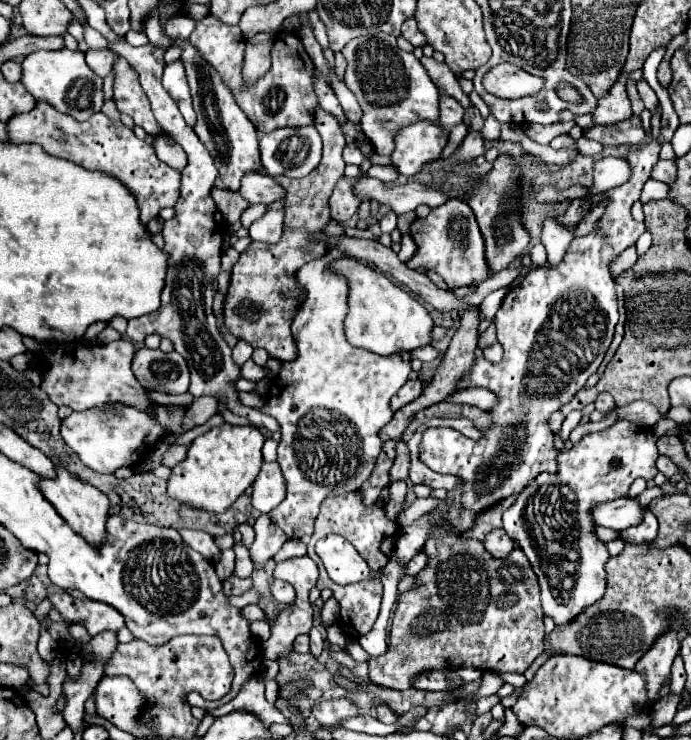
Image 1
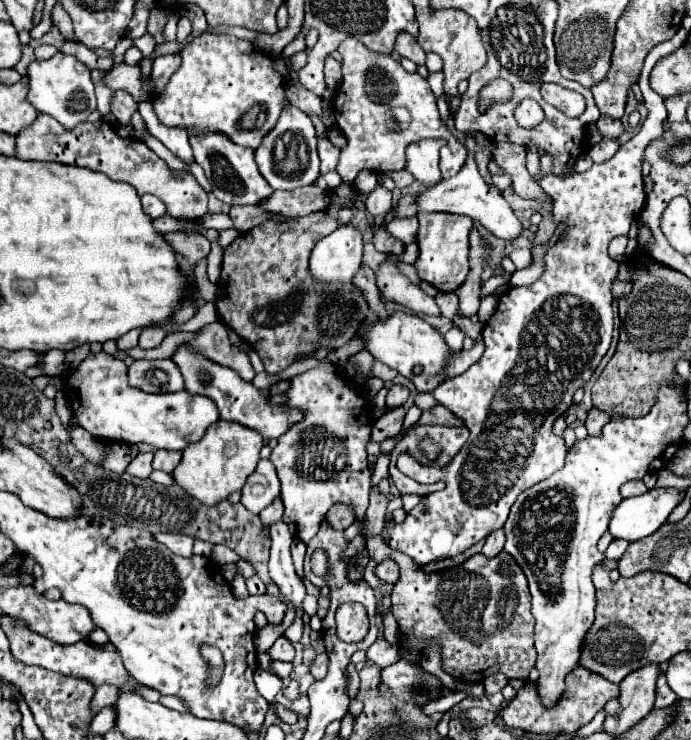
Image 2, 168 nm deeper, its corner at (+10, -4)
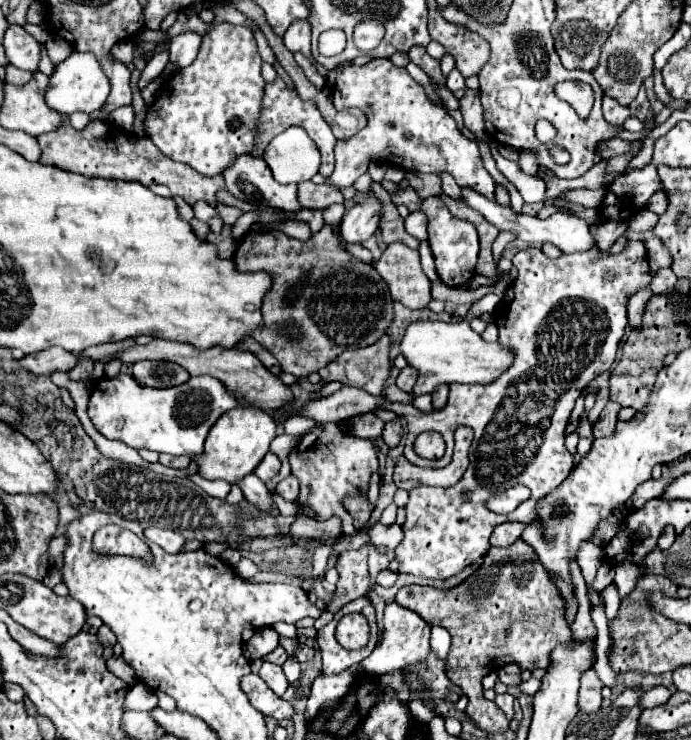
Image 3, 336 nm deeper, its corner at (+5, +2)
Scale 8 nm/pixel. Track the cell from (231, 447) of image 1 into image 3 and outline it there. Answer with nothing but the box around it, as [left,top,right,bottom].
[196,405,276,483]

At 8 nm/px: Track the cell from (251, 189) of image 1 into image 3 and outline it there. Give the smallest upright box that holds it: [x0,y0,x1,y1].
[298,181,344,209]

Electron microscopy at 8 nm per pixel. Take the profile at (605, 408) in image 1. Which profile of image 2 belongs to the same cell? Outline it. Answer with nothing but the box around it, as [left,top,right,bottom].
[585,407,611,435]

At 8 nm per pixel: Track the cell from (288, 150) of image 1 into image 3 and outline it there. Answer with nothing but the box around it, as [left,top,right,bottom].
[264,127,320,183]

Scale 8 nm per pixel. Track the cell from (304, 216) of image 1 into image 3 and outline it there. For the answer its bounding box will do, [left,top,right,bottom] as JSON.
[234,225,394,379]

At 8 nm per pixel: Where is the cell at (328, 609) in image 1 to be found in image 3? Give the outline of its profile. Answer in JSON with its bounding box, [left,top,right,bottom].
[328,545,370,613]

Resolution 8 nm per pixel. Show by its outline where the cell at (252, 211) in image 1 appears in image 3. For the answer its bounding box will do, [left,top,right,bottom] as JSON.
[192,201,218,221]

